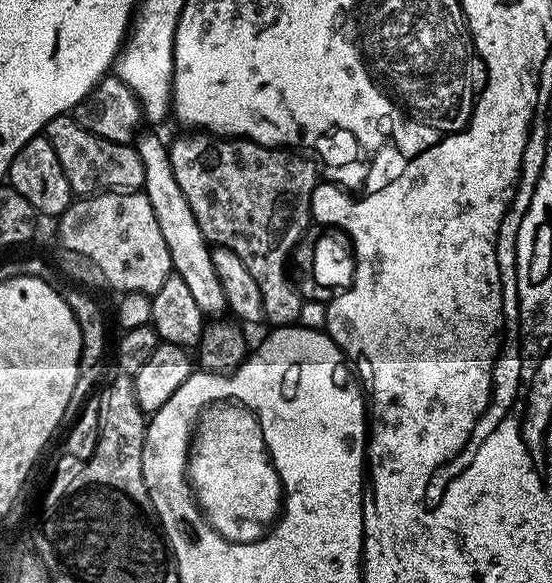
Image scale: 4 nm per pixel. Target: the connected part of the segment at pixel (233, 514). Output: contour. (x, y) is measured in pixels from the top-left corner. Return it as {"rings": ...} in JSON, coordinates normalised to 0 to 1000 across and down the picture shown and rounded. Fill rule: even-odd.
{"rings":[[[399,690],[364,712],[341,777],[341,827],[377,901],[426,933],[471,925],[500,897],[514,835],[493,796],[464,712],[426,690]]]}

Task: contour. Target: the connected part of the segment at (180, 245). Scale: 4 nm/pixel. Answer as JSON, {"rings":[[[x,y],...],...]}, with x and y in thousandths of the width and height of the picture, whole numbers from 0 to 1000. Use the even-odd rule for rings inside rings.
{"rings":[[[264,226],[248,232],[243,242],[250,271],[257,271],[257,292],[264,292],[257,328],[264,340],[272,340],[272,353],[293,395],[301,429],[308,429],[313,468],[330,477],[330,484],[337,484],[351,518],[359,518],[359,532],[366,532],[371,544],[397,544],[411,530],[413,520],[409,504],[402,504],[402,484],[395,484],[395,470],[388,465],[379,407],[364,395],[359,374],[351,374],[351,360],[344,360],[337,333],[330,333],[328,322],[322,321],[322,305],[315,305],[315,285],[304,262],[306,249],[295,247],[279,228]]]}

